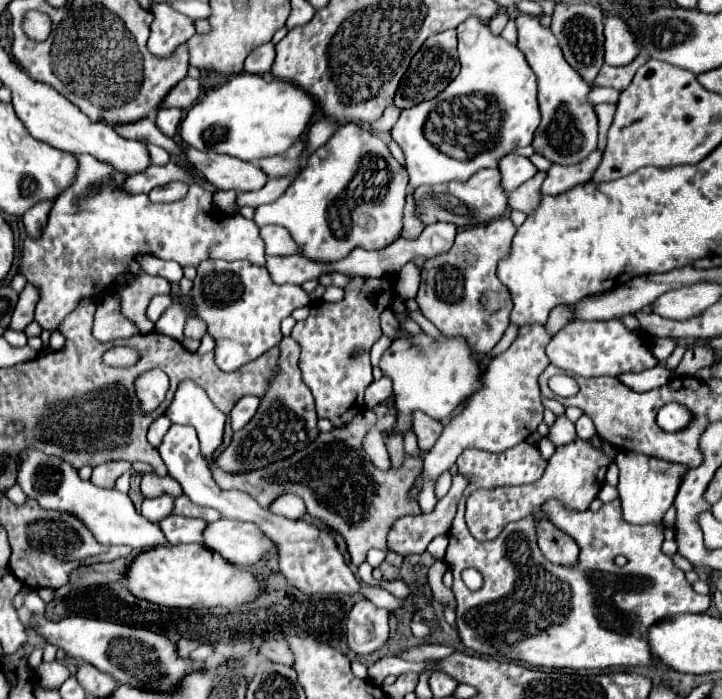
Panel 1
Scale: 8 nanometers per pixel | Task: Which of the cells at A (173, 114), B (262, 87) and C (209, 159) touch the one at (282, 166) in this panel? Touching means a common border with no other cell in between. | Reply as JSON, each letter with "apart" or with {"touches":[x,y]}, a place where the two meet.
{"A":"apart","B":{"touches":[278,153]},"C":{"touches":[263,170]}}

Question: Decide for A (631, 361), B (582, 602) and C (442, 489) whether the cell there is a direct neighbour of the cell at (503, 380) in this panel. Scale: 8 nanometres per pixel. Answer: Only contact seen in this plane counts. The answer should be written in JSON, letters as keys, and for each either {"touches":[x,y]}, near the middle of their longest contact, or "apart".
{"A":{"touches":[546,351]},"B":{"touches":[487,450]},"C":{"touches":[441,474]}}

